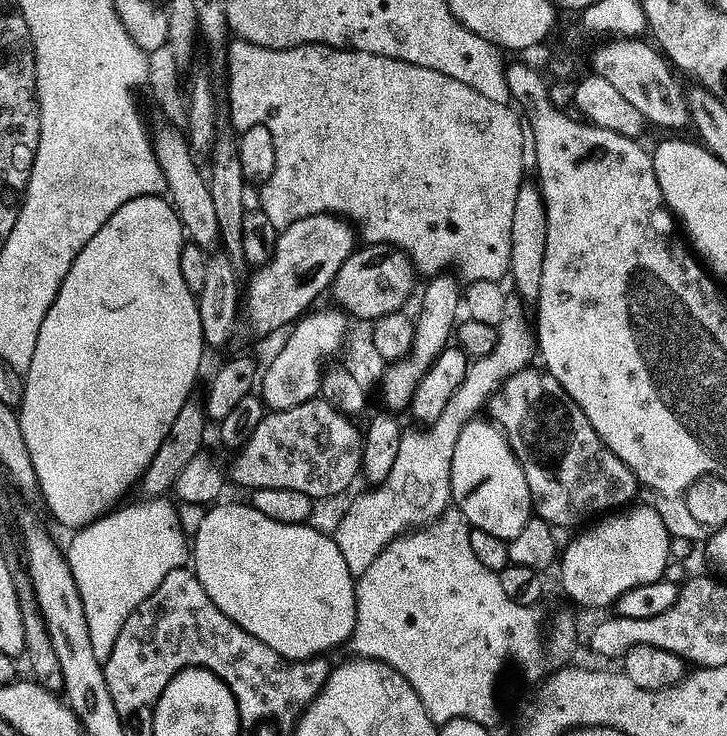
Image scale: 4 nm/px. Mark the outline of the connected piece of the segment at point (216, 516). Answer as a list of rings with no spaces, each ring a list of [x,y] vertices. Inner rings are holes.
[[[223,504],[213,507],[207,513],[201,529],[194,537],[194,564],[196,560],[194,571],[202,582],[206,594],[210,594],[214,606],[218,606],[218,610],[222,610],[222,614],[226,614],[226,618],[230,618],[238,626],[242,626],[242,630],[246,630],[251,636],[258,638],[258,642],[270,646],[270,650],[274,650],[279,656],[287,660],[311,661],[327,657],[329,655],[327,652],[332,652],[335,648],[342,647],[343,644],[345,647],[351,641],[356,629],[357,581],[350,574],[350,566],[346,566],[346,558],[342,558],[342,550],[338,550],[335,539],[331,535],[323,536],[318,529],[312,528],[313,526],[308,524],[274,522],[270,518],[266,518],[266,514],[262,514],[255,506],[248,505],[247,508],[244,504]]]

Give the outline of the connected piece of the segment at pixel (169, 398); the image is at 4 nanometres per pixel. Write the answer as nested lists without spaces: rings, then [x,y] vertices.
[[[143,196],[126,202],[126,206],[122,206],[122,210],[118,210],[118,214],[114,214],[114,218],[110,218],[110,222],[106,222],[106,226],[102,226],[99,234],[78,254],[70,274],[62,282],[54,306],[50,306],[46,314],[46,322],[42,322],[34,358],[26,366],[24,402],[18,409],[18,415],[26,447],[37,470],[43,503],[48,503],[55,523],[79,530],[109,515],[114,506],[121,503],[119,500],[123,498],[124,492],[130,491],[135,484],[137,487],[143,481],[162,442],[170,434],[174,422],[178,422],[178,414],[182,414],[184,407],[193,399],[192,391],[195,390],[196,384],[192,381],[191,374],[184,372],[179,376],[178,373],[172,372],[175,368],[202,367],[204,352],[206,353],[202,318],[199,317],[197,304],[198,296],[190,290],[190,286],[186,286],[186,278],[182,278],[182,250],[185,243],[186,233],[180,216],[164,196]]]

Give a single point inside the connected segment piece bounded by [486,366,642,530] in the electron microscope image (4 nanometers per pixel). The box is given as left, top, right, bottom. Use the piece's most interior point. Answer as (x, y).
(572, 474)

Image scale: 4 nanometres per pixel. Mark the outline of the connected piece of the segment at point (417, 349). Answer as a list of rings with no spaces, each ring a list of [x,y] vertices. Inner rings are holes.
[[[448,272],[441,273],[427,284],[429,286],[422,300],[422,310],[420,316],[417,315],[416,318],[415,342],[411,353],[404,360],[400,360],[387,369],[382,383],[383,407],[393,414],[401,414],[402,411],[405,413],[411,407],[421,382],[435,364],[436,359],[449,348],[459,321],[458,314],[462,312],[462,284],[455,275]]]

